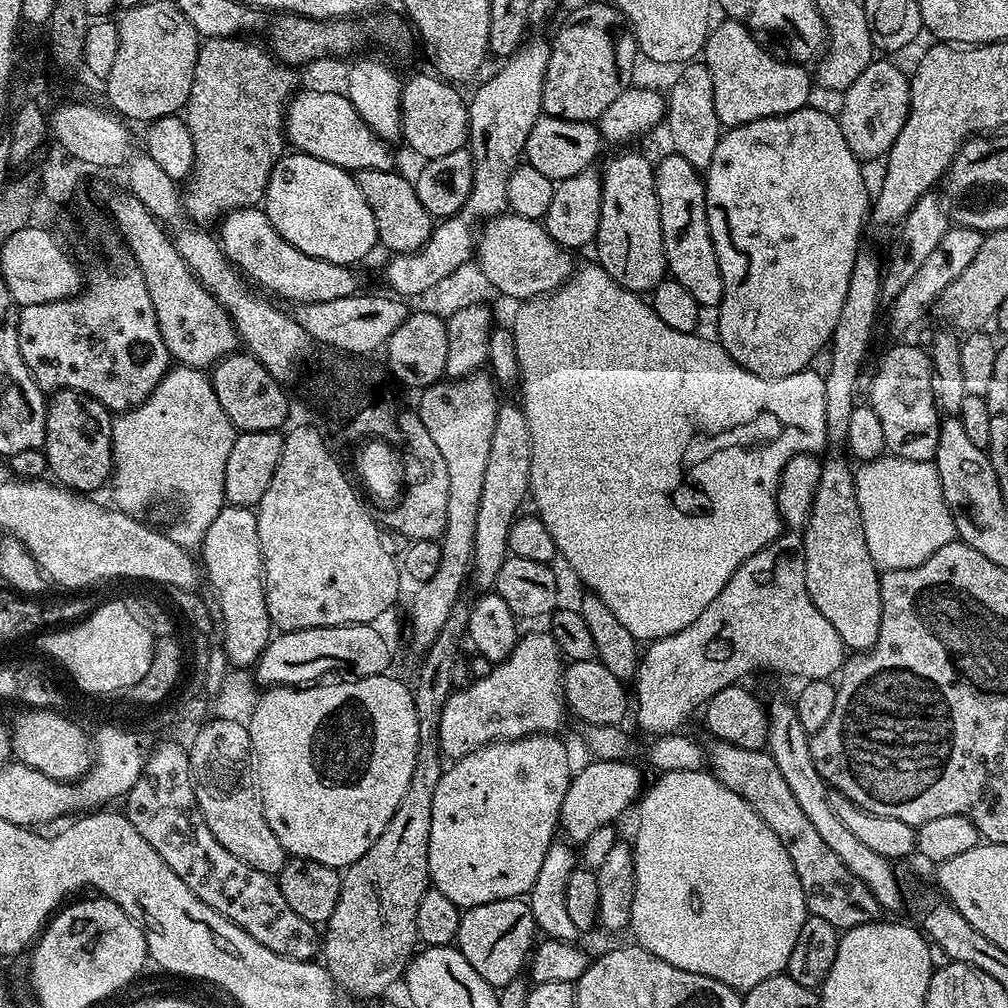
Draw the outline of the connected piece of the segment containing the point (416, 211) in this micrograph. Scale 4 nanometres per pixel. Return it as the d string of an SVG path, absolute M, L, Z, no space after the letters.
M358 170L354 173L358 190L366 198L366 206L374 214L374 226L379 247L389 248L389 253L415 252L430 238L434 218L422 206L416 193L416 185L411 179L399 176L396 170Z

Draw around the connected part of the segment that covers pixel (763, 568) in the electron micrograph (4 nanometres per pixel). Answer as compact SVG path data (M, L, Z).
M769 544L767 548L758 550L722 586L718 598L686 626L686 630L678 630L678 634L670 634L661 640L653 640L643 649L639 657L634 685L634 716L636 720L651 734L663 734L683 729L688 715L692 711L703 709L708 699L718 690L731 684L739 684L751 672L761 668L764 672L781 672L784 676L801 676L801 681L826 680L835 677L844 667L846 649L842 638L838 638L838 630L822 618L818 606L810 598L806 590L806 574L804 561L791 551L780 549L778 544Z

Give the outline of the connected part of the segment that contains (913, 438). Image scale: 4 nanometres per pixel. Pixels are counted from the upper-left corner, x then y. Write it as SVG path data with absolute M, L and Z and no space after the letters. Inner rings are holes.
M896 344L881 358L880 365L876 368L876 377L872 380L870 403L874 414L878 414L878 419L882 422L882 430L886 433L886 449L891 455L901 456L903 460L932 460L935 457L942 413L936 407L932 378L930 356L925 349L923 352L912 344Z

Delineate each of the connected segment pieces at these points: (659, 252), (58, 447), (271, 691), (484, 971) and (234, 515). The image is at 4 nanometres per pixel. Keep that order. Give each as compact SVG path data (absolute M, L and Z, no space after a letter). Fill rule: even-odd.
M624 152L602 168L600 217L594 241L595 259L626 290L651 293L665 279L664 243L656 197L653 161L636 152Z
M69 388L51 393L46 403L46 438L42 451L51 479L77 494L96 494L112 478L113 413L93 396Z
M392 674L378 676L362 676L359 678L344 678L341 684L320 682L315 686L272 686L267 689L265 696L261 695L253 710L253 717L247 727L248 736L252 740L254 757L254 784L262 802L262 810L270 822L270 830L282 842L285 853L298 860L313 860L322 866L330 866L337 870L348 868L372 846L384 830L386 824L393 818L402 796L410 785L411 774L415 768L415 754L418 750L418 718L415 714L413 689L402 681L395 680Z
M527 899L495 900L461 911L454 944L466 962L470 962L470 966L474 966L474 970L478 970L478 974L482 974L488 984L499 990L525 971L537 936L534 914Z
M233 504L225 506L218 514L218 518L210 522L210 530L204 532L204 541L200 543L198 556L202 561L203 575L212 583L212 588L216 591L217 605L215 604L215 607L218 609L218 620L222 625L222 632L224 628L222 648L228 655L228 663L233 669L251 669L274 635L274 625L266 610L264 597L264 559L262 546L258 542L258 522L255 511Z

